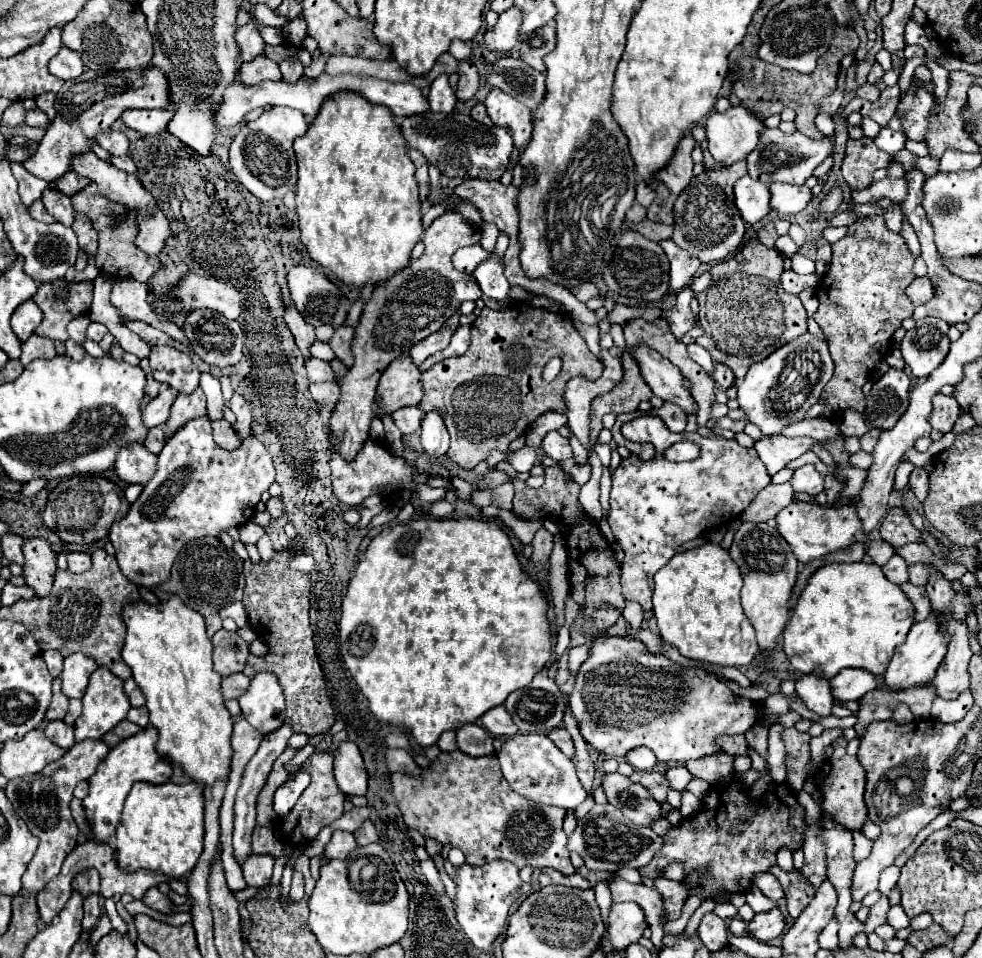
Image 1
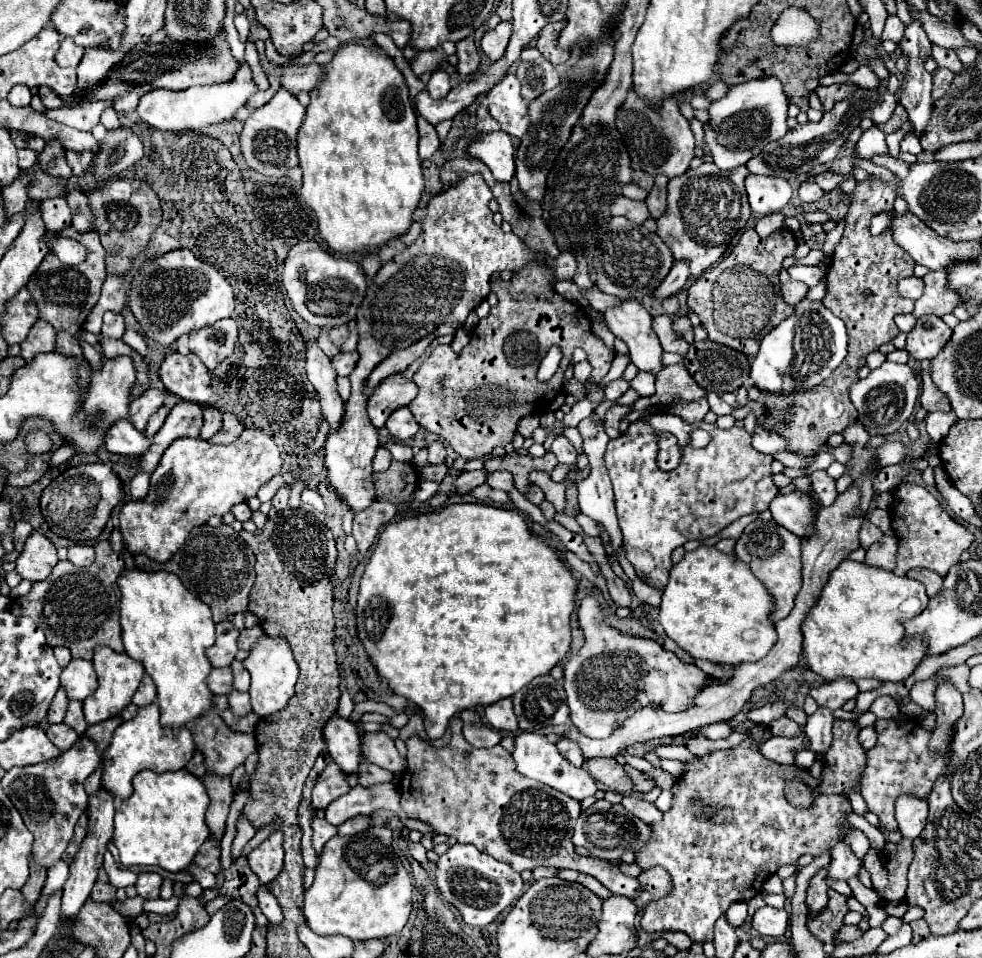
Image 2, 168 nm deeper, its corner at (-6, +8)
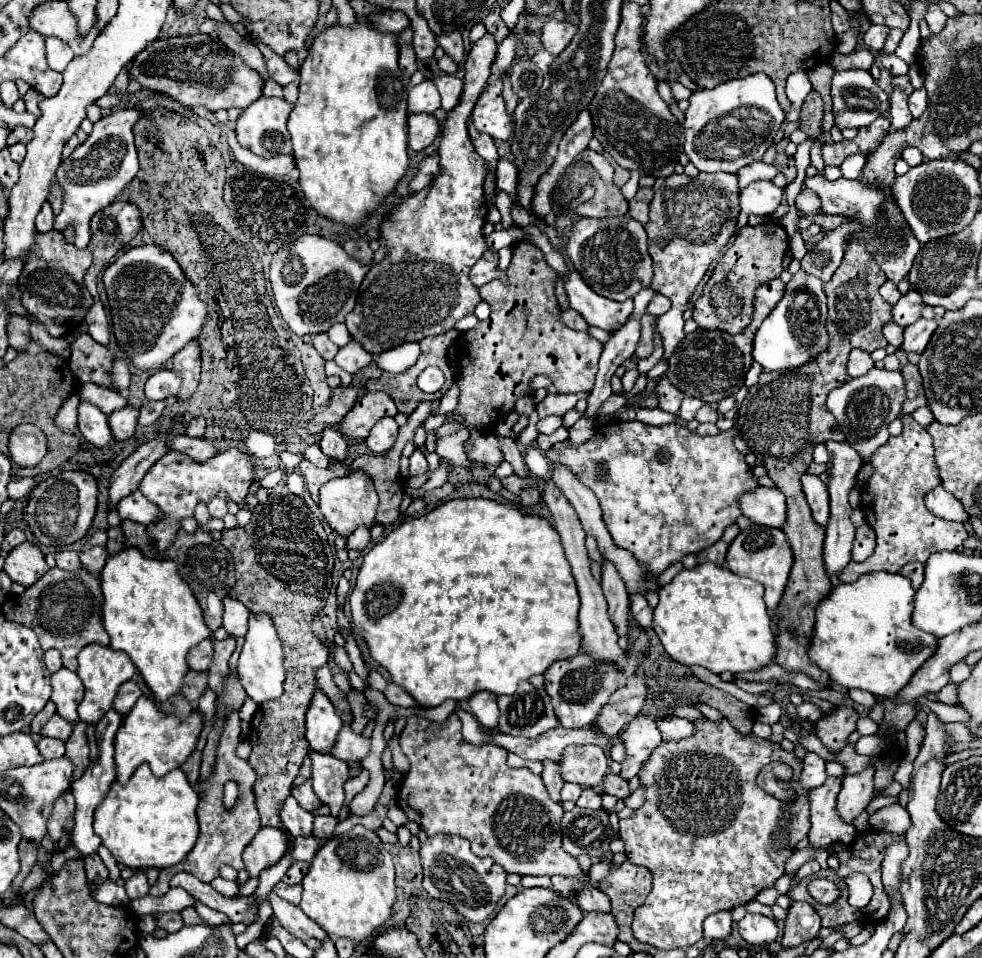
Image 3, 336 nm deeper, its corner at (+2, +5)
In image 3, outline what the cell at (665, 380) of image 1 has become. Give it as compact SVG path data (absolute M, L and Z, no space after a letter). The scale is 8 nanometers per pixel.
M570 270L570 278L568 282L564 282L564 288L568 294L570 308L580 312L590 326L610 330L612 334L626 324L632 312L632 300L620 304L600 294L594 294L594 290L586 286L586 282L580 278L576 270Z

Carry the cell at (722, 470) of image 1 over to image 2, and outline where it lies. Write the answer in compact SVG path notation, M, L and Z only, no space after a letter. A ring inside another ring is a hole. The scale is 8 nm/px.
M654 413L650 419L638 419L630 423L626 433L608 441L604 461L606 461L610 481L614 485L616 513L624 535L624 553L626 559L634 565L636 573L646 579L646 583L654 587L664 587L668 583L668 573L672 569L670 555L676 547L682 547L686 541L692 539L702 541L706 537L712 537L720 533L724 527L728 527L730 523L734 523L736 519L750 513L762 513L768 509L770 501L778 495L778 487L774 485L772 471L770 471L772 457L758 453L750 445L750 439L752 439L750 433L742 427L718 429L716 425L708 425L704 421L692 425L672 413ZM694 429L704 429L710 433L712 439L704 449L690 447L690 433ZM660 433L676 435L678 445L682 447L682 463L674 471L660 471L656 465Z

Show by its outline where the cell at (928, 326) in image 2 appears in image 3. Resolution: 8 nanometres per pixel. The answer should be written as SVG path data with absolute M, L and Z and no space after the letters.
M920 318L918 322L914 322L912 326L904 328L904 340L902 340L902 346L900 350L904 350L906 354L908 352L916 352L916 354L922 354L924 348L928 346L934 330L936 330L936 320L926 320L926 318Z

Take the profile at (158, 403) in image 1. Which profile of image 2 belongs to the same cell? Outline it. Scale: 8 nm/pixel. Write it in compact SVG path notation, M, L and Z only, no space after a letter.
M146 389L140 397L136 397L136 399L130 401L130 417L128 417L128 421L138 431L144 431L150 415L156 413L162 403L164 403L162 391L158 391L158 389Z

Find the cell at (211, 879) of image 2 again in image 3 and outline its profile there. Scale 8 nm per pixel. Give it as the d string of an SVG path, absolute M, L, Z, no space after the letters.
M220 876L214 882L210 882L210 886L214 890L218 890L220 894L224 894L224 896L236 896L238 894L238 884L236 882L230 882L230 880L224 880Z

